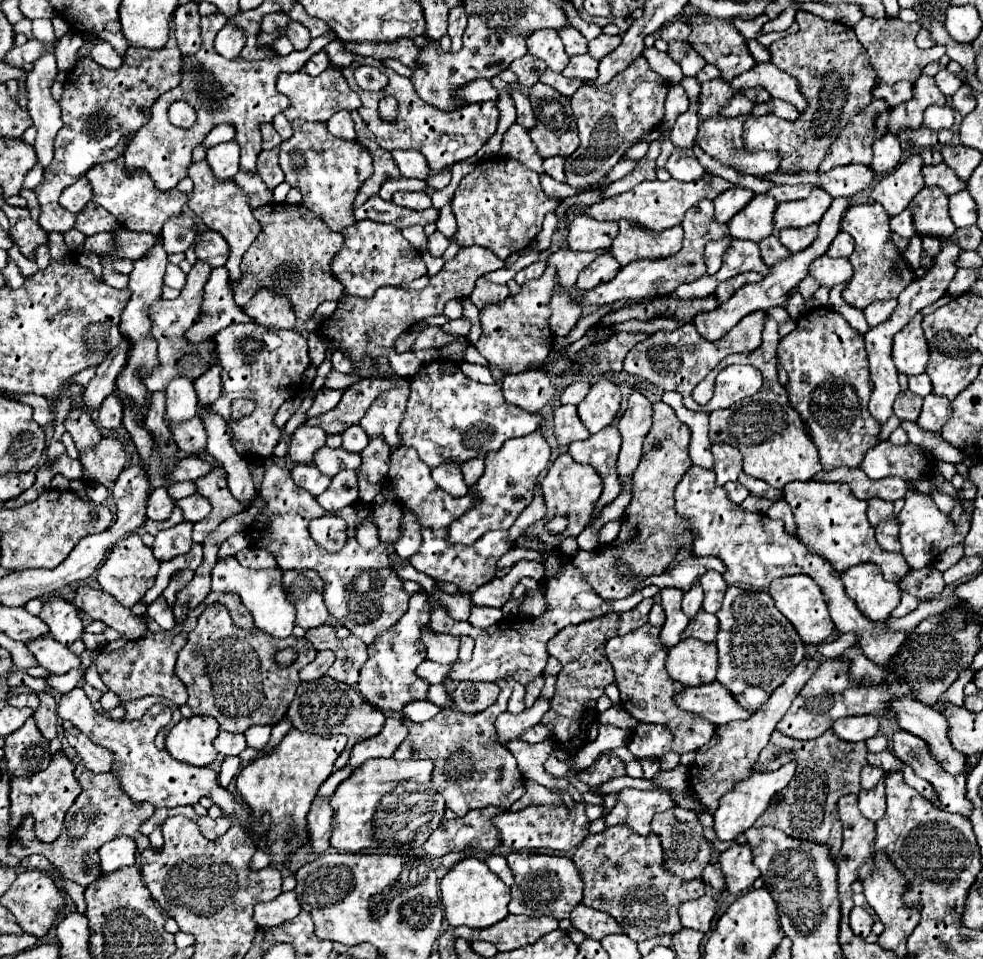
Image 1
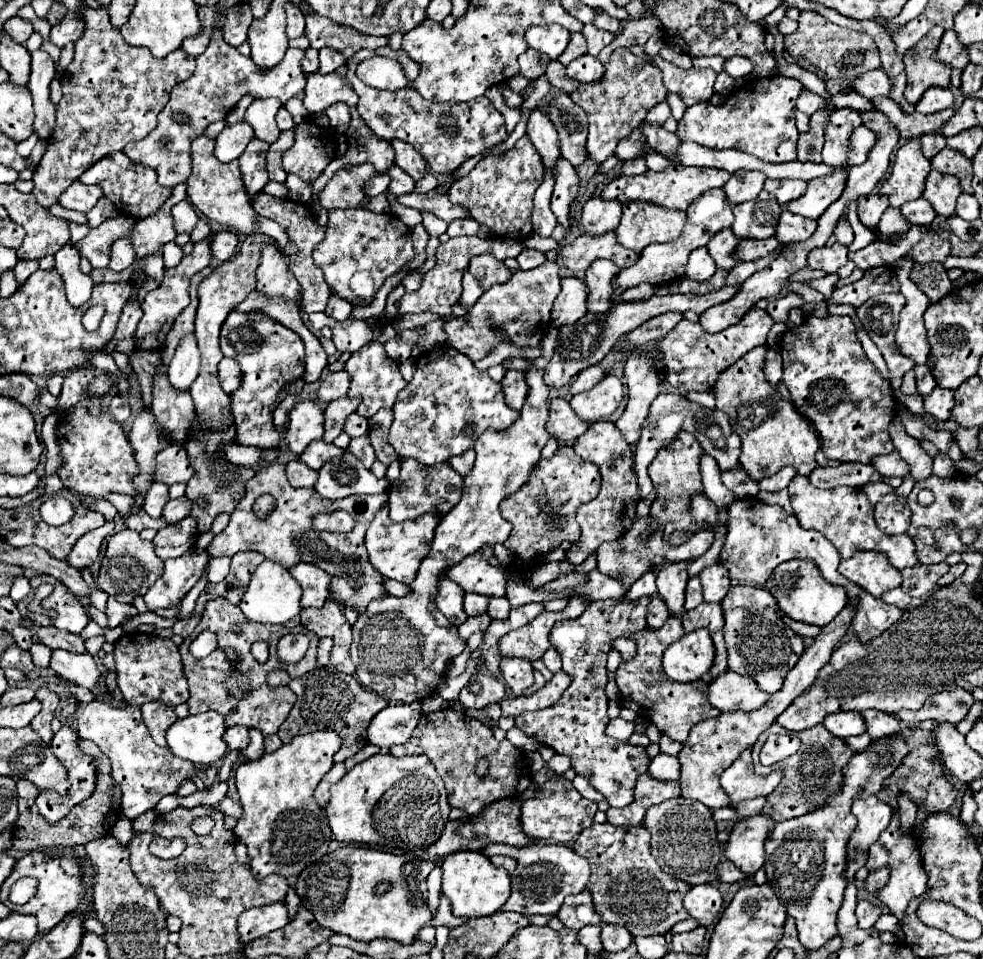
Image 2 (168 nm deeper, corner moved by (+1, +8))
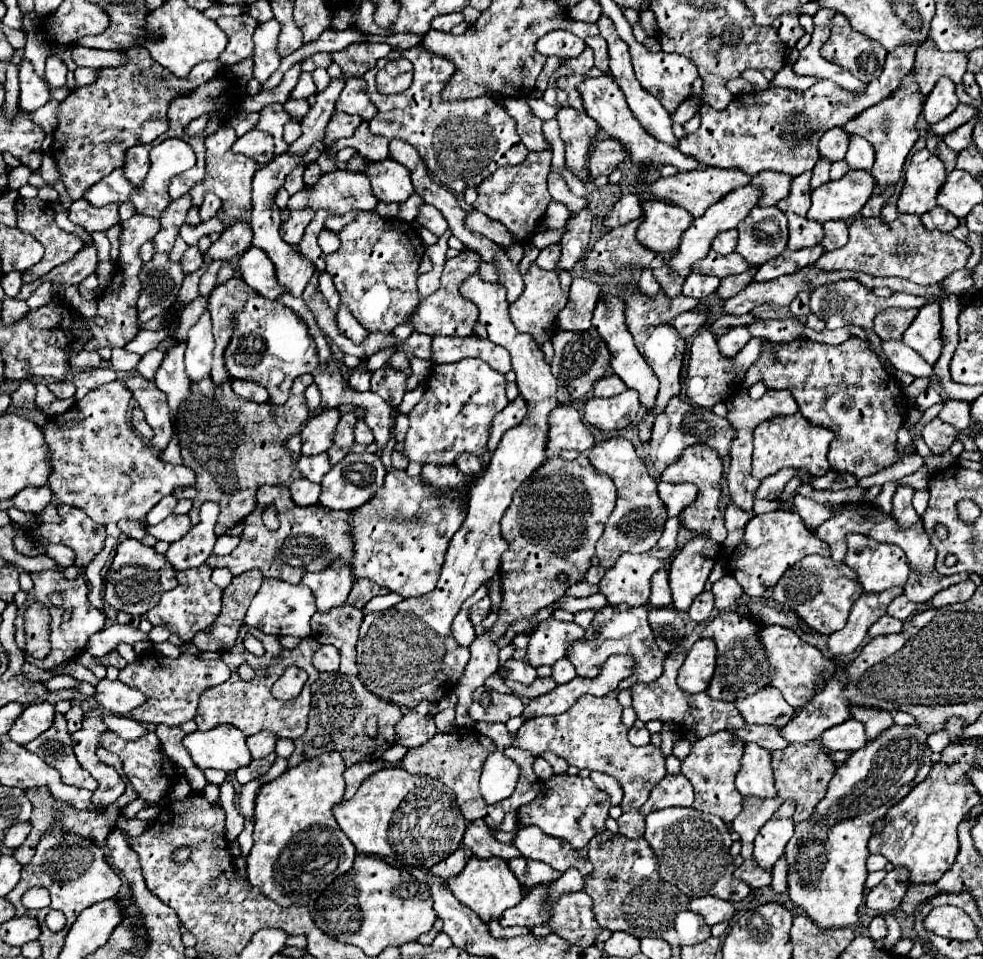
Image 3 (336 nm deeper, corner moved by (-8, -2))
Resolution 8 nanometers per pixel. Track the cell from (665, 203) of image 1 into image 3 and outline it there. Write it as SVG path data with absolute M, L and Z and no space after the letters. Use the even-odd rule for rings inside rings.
M704 167L704 169L694 169L690 173L678 173L678 175L672 175L672 177L662 177L658 181L654 181L650 187L652 187L652 193L654 197L658 199L664 199L668 203L674 203L678 207L684 207L688 209L694 217L702 217L704 211L720 201L724 195L728 195L730 191L738 189L738 187L744 187L750 183L750 175L746 175L742 169L716 169L716 167Z

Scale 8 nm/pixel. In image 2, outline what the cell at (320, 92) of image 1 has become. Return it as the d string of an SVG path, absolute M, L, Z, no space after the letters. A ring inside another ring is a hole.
M345 65L333 73L327 73L327 75L313 73L313 75L307 75L305 79L307 79L307 85L305 85L303 105L309 113L323 113L327 107L339 101L347 103L349 107L359 101L357 93L353 91L353 87L345 77Z

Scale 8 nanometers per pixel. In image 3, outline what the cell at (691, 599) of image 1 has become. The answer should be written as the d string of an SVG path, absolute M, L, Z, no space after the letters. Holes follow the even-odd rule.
M704 591L704 593L700 593L700 595L694 599L694 603L692 603L690 609L688 609L688 615L690 615L692 621L702 623L702 621L706 621L706 619L710 617L712 609L714 609L712 593L710 593L710 591Z

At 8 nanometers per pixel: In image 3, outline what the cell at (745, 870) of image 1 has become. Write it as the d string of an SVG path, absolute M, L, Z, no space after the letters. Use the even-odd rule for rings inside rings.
M784 801L776 813L766 821L766 825L758 831L754 839L754 857L760 867L774 867L774 863L780 859L784 853L786 843L794 835L794 823L792 823L792 813L796 805L794 801Z

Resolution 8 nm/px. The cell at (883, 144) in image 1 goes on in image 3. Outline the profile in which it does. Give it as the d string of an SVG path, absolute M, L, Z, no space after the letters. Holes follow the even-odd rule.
M850 137L846 163L850 169L866 169L870 171L874 165L874 149L864 137Z

